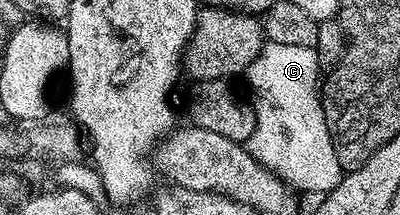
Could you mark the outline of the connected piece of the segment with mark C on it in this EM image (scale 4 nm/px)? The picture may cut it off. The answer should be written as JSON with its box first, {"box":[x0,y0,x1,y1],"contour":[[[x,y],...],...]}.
{"box":[245,42,345,193],"contour":[[[264,42],[259,56],[246,69],[245,79],[251,82],[255,94],[255,128],[245,146],[262,167],[268,167],[276,177],[299,193],[320,191],[328,193],[344,177],[345,172],[333,153],[333,141],[325,125],[323,100],[321,98],[321,68],[314,47],[301,48],[299,45],[281,45]]]}

